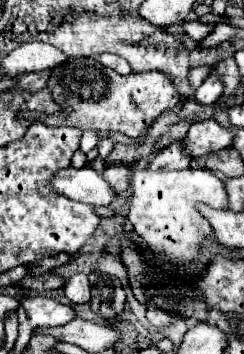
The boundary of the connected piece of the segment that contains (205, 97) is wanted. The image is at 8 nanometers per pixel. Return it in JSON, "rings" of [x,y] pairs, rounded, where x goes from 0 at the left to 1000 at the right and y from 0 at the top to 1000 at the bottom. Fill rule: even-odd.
{"rings":[[[885,203],[869,215],[852,215],[795,266],[811,294],[885,294],[902,271],[910,271],[910,232]]]}

